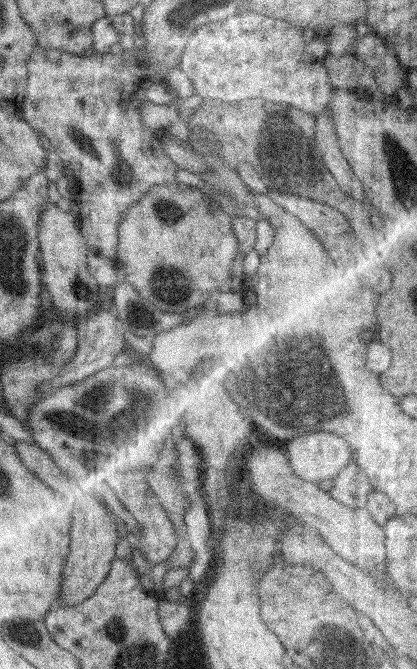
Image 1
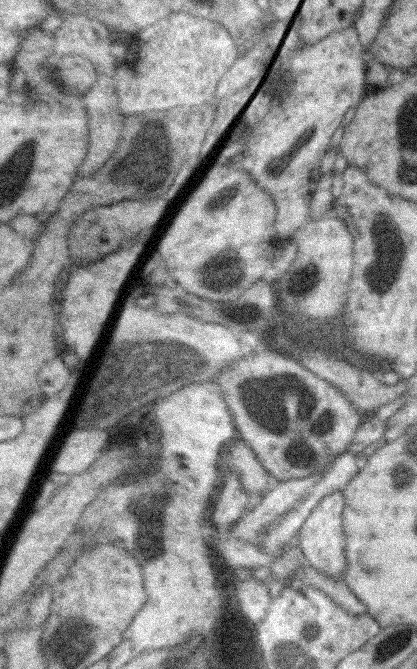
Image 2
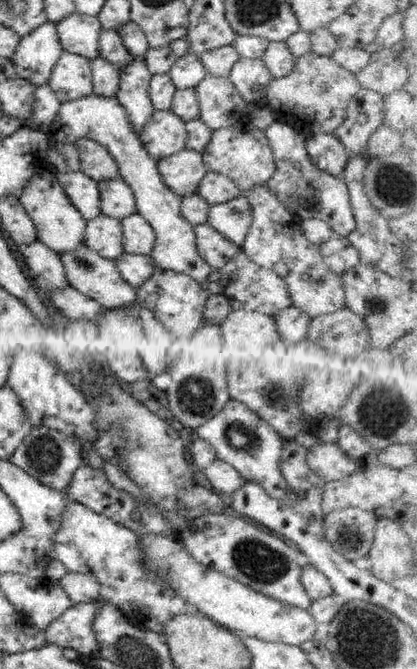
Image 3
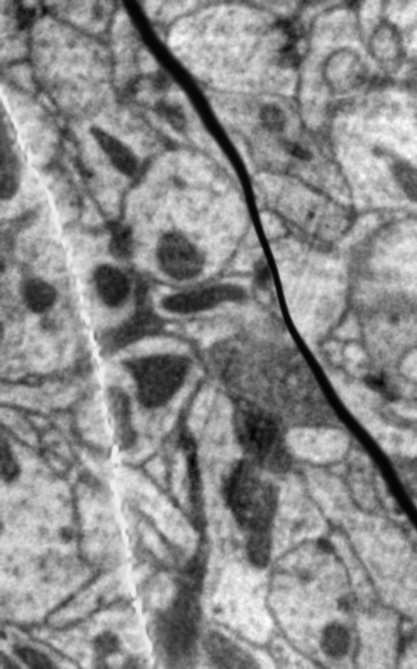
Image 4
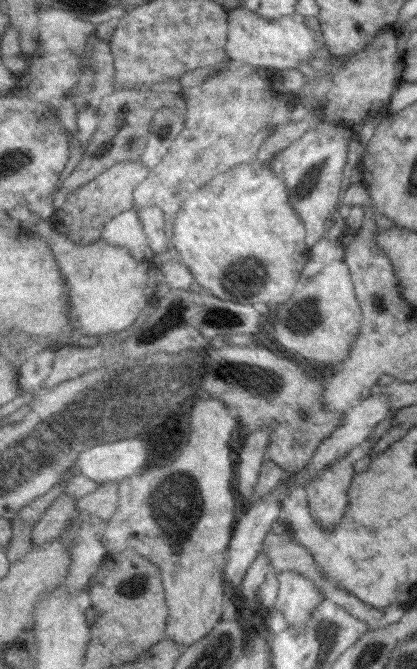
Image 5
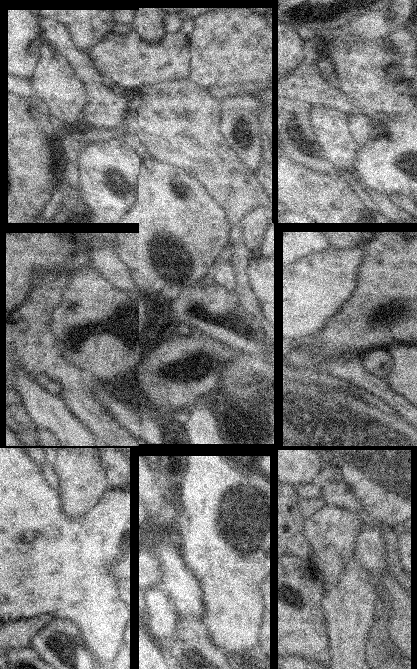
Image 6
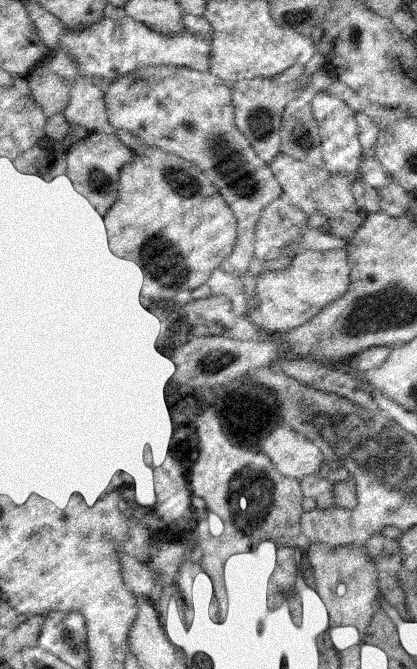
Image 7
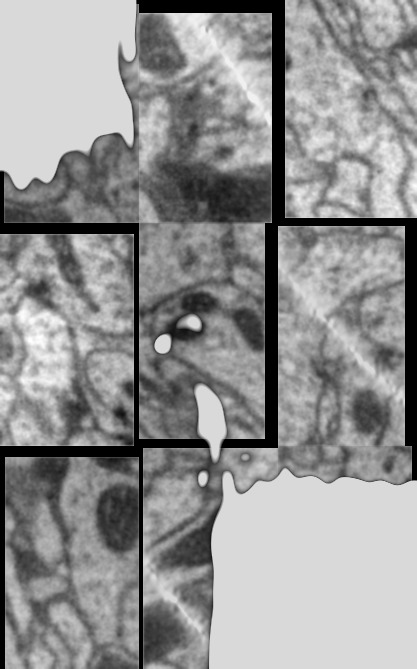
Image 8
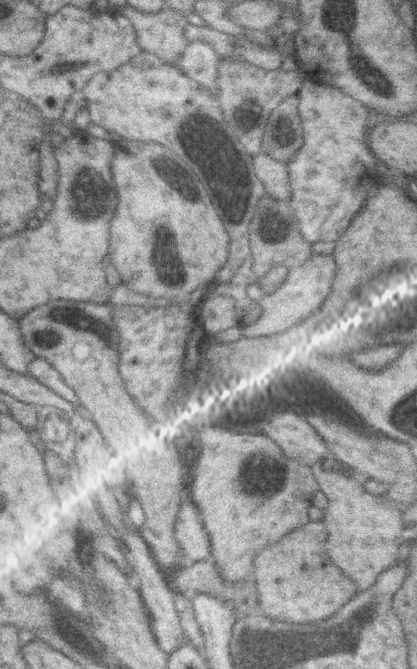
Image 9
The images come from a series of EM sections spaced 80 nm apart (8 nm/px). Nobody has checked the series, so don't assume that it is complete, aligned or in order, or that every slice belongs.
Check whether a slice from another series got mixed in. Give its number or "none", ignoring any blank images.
3

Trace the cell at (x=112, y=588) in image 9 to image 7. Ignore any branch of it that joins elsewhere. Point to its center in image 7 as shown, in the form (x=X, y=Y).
(x=156, y=656)

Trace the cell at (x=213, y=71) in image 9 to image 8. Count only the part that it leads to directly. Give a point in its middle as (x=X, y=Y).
(x=344, y=265)

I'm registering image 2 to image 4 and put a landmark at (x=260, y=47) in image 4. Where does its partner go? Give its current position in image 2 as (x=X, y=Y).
(x=160, y=59)

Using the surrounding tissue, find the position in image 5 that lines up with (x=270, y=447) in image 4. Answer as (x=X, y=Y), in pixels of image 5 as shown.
(x=157, y=461)

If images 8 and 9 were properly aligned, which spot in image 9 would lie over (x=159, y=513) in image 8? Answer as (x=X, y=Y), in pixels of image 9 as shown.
(x=293, y=297)

